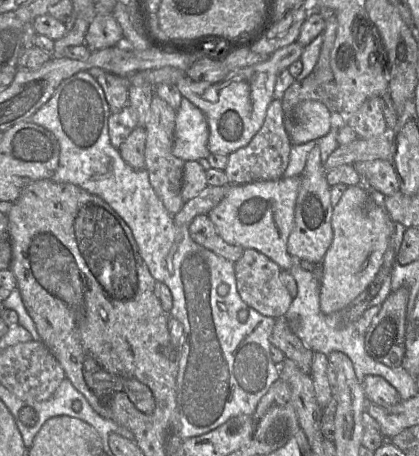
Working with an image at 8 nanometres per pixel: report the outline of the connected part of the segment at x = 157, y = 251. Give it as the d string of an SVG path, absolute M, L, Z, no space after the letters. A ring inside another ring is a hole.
M80 71L70 78L63 80L57 87L53 96L46 102L32 117L31 122L40 125L52 132L58 140L60 146L60 157L58 167L50 178L57 183L71 183L87 192L94 194L104 200L129 226L134 240L137 244L139 254L146 263L152 277L167 285L172 293L173 307L169 312L170 316L181 322L183 326L181 358L177 376L177 407L178 407L178 433L185 440L194 436L199 436L216 429L232 417L239 415L253 415L260 399L268 392L272 384L280 378L280 365L276 365L270 357L271 333L276 319L260 314L255 309L249 307L240 297L235 277L234 262L231 262L212 251L204 248L192 240L189 234L189 226L179 226L174 222L174 217L164 207L162 201L155 193L146 169L135 170L130 167L121 157L119 150L114 148L110 142L108 132L108 118L111 114L104 91L99 83L87 71ZM240 310L247 310L249 317L246 322L238 319Z

